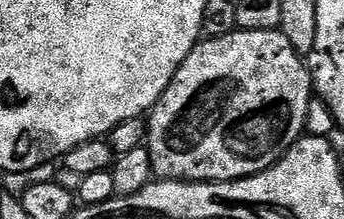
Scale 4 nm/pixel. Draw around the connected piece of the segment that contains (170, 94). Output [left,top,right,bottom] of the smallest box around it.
[147,29,315,183]

